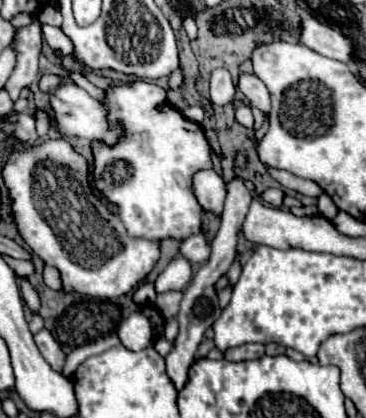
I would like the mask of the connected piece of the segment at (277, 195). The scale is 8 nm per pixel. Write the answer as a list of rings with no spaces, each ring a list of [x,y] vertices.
[[[267,189],[261,197],[263,197],[269,205],[273,205],[273,207],[281,207],[285,193],[283,193],[283,189]]]

